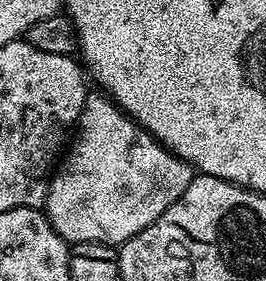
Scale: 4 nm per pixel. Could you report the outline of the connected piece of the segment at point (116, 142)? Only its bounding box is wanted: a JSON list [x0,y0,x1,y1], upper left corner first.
[45,91,197,245]

